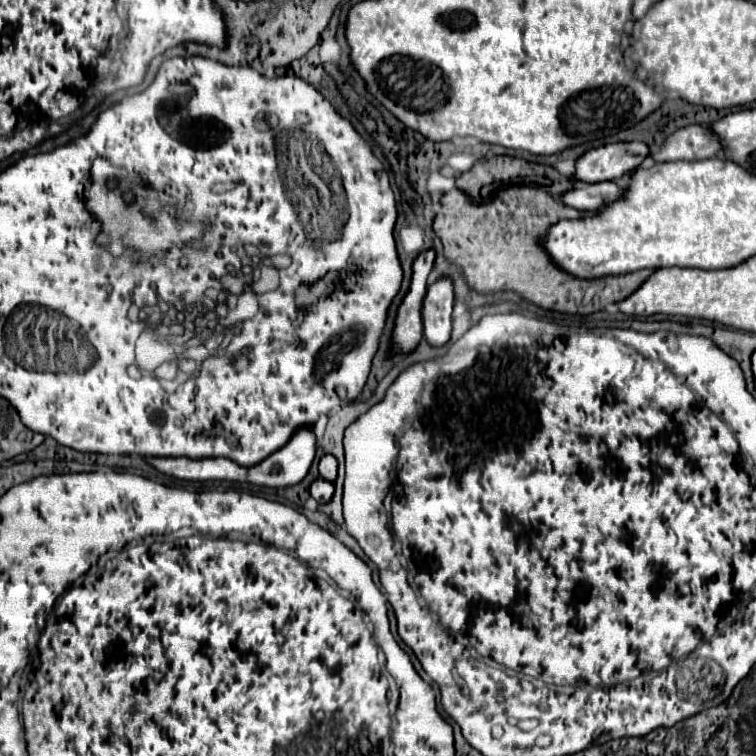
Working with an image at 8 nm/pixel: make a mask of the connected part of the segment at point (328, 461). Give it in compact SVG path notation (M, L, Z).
M322 456L318 470L320 470L320 476L324 480L334 482L336 480L336 468L338 468L338 462L334 460L334 456Z

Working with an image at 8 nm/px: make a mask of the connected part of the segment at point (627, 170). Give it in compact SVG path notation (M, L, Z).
M644 142L606 144L578 158L574 178L580 182L618 180L632 174L648 154L650 146Z

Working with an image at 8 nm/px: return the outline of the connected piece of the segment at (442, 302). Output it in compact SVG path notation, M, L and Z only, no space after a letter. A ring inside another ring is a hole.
M440 276L424 298L422 324L424 338L432 346L444 346L450 340L452 330L452 306L454 306L454 288L448 276Z

